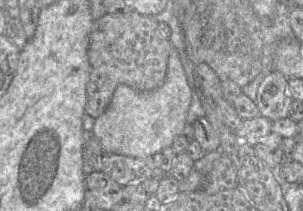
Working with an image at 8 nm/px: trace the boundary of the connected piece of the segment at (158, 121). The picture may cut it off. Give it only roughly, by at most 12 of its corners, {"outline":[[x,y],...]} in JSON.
{"outline":[[172,47],[164,82],[119,84],[91,131],[104,154],[146,159],[187,125]]}

